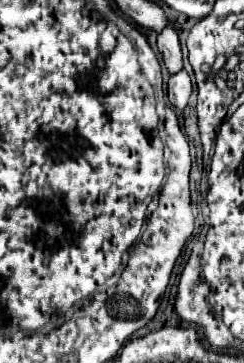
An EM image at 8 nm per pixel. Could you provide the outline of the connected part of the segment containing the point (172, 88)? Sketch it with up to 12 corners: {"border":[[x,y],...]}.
{"border":[[185,70],[171,76],[167,98],[185,110],[193,90]]}

